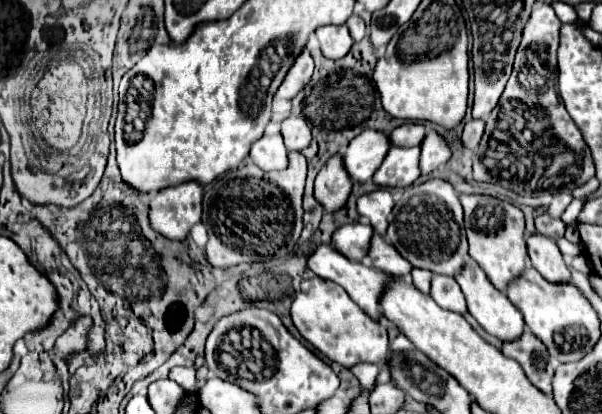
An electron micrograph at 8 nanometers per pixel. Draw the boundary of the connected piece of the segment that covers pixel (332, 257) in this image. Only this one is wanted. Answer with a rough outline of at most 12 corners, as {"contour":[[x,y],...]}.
{"contour":[[320,244],[308,268],[340,284],[366,314],[380,318],[386,274]]}

